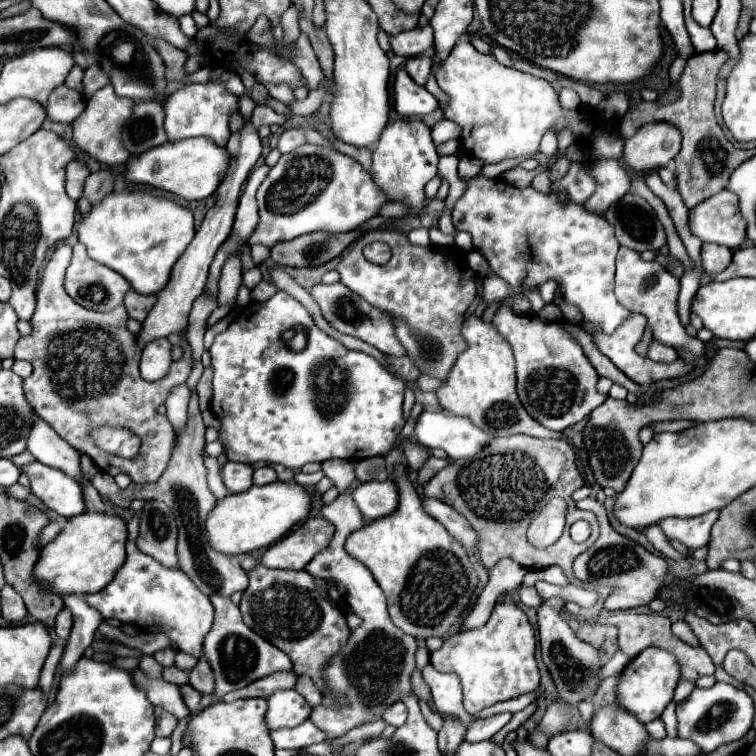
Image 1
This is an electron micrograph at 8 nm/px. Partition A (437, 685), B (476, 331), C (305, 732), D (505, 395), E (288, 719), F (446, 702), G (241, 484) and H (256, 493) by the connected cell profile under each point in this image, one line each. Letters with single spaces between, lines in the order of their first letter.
A F
B D
C
E
G
H

